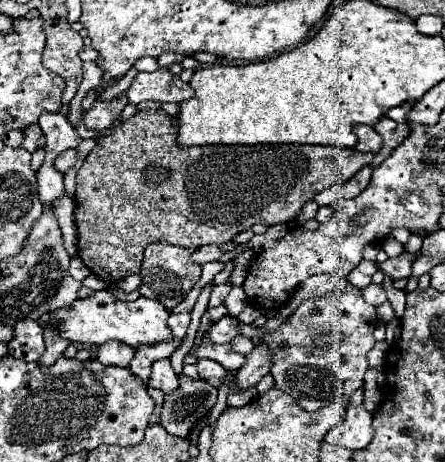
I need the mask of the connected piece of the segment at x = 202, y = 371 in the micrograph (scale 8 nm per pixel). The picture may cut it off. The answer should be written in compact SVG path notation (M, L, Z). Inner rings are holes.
M200 359L200 361L196 361L196 367L198 367L198 375L200 375L202 379L228 375L228 371L222 369L222 365L218 365L218 363L212 361L212 359Z

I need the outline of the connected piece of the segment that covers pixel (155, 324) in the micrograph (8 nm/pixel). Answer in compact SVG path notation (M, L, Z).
M108 289L96 291L92 297L76 299L72 305L50 311L48 321L38 321L42 327L54 327L54 331L68 339L74 345L102 345L110 339L122 341L130 347L138 345L154 345L172 339L172 331L168 327L170 313L158 301L150 301L148 297L140 297L134 303L118 301L116 295Z

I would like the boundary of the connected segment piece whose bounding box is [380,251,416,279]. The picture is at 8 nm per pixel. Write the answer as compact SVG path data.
M404 251L402 255L398 255L394 259L386 259L384 263L380 263L380 269L390 273L392 279L400 279L400 277L406 279L406 277L410 277L410 265L412 265L414 257L416 255L410 255L410 253Z

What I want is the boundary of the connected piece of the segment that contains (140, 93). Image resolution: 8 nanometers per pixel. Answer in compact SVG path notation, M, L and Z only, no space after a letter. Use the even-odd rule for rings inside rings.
M158 69L152 73L138 73L132 81L126 97L130 103L138 105L140 101L172 101L180 103L192 97L192 87L184 83L178 75L168 69Z

